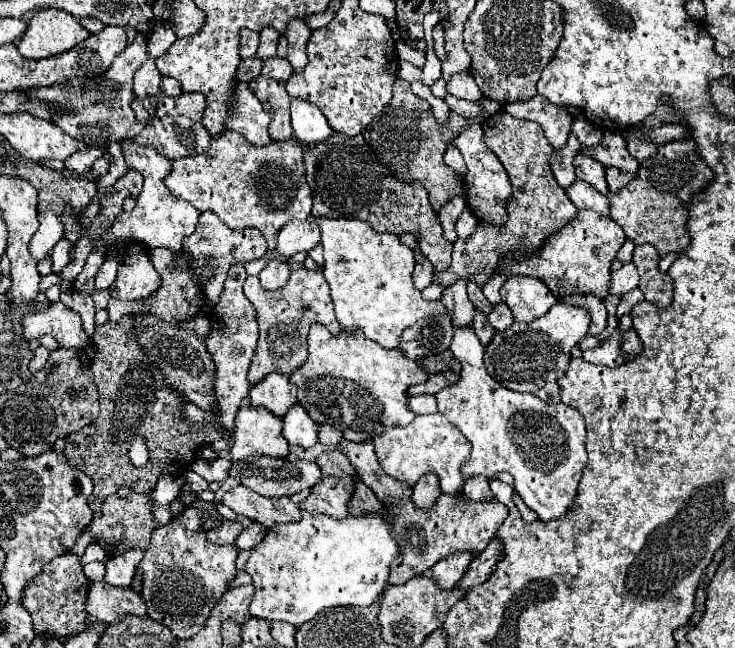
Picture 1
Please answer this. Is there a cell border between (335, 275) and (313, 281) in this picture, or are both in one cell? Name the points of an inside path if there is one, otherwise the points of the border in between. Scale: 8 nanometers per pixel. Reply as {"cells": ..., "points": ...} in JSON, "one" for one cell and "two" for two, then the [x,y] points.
{"cells":"two","points":[[321,270],[330,287],[336,318],[342,328]]}

